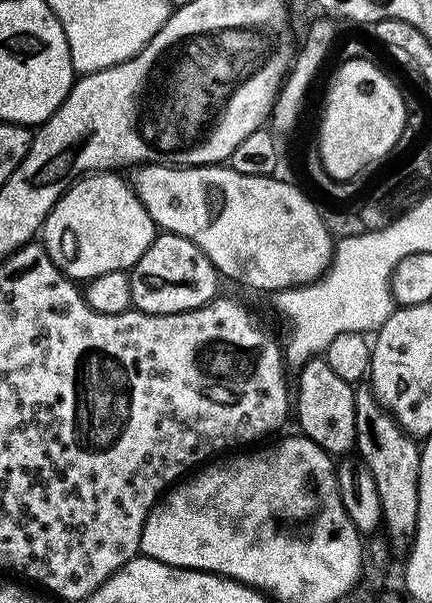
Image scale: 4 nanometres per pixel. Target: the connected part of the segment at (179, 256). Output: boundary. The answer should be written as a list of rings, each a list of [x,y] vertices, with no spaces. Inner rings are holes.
[[[157,232],[150,247],[138,259],[138,263],[130,270],[132,282],[132,305],[141,313],[181,313],[207,305],[217,296],[216,288],[222,283],[222,277],[212,265],[207,255],[190,239],[170,232]]]

